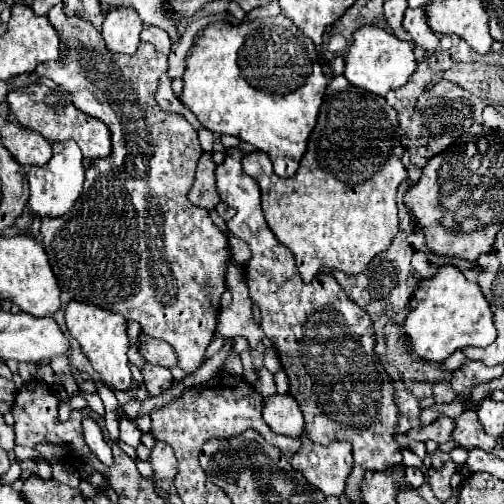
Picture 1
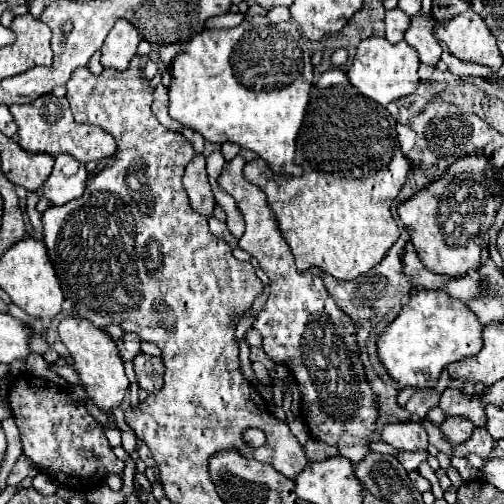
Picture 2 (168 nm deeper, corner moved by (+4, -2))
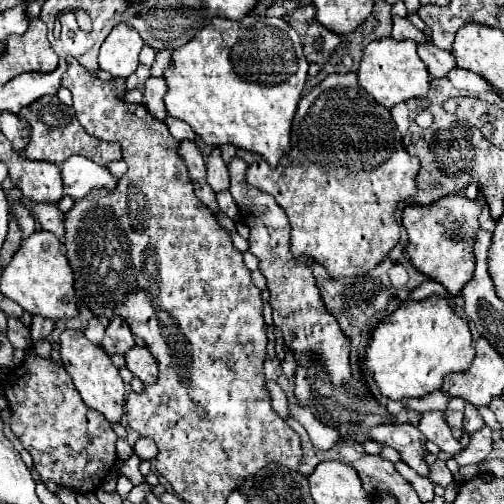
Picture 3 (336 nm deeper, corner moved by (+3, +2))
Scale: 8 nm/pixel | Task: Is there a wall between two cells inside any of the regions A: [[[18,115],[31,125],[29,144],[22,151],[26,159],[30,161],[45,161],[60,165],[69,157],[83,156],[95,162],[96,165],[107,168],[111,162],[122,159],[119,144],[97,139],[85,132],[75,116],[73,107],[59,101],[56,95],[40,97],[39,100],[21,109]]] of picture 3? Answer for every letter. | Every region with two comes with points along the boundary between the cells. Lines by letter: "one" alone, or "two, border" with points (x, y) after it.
A: one

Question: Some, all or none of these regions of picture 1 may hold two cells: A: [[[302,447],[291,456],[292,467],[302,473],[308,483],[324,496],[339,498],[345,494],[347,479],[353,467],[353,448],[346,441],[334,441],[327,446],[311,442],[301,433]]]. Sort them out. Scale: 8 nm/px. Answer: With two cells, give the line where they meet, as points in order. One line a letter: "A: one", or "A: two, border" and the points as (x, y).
A: one

